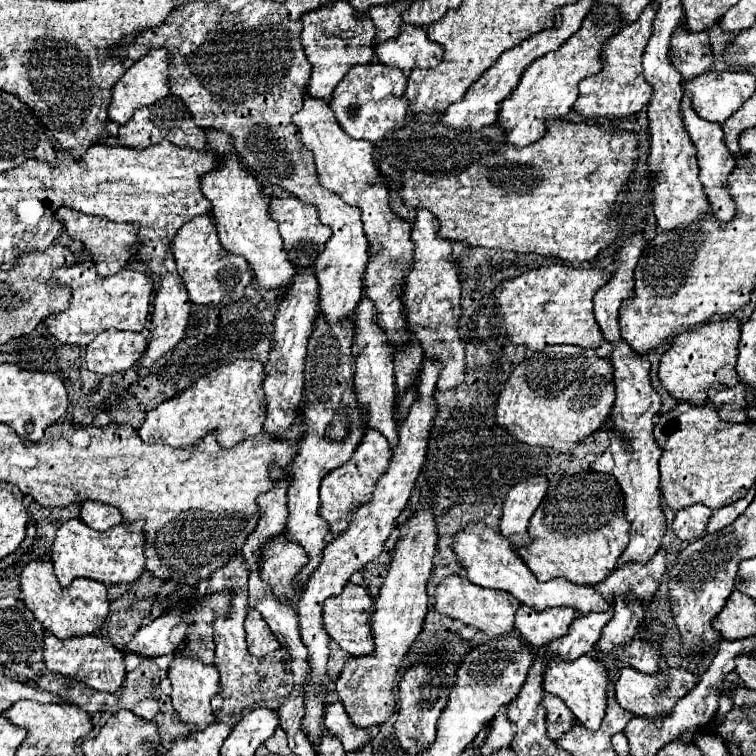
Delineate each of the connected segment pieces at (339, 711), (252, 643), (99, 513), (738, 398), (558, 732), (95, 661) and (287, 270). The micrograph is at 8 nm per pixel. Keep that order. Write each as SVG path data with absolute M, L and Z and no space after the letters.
M339 700L325 704L323 724L325 724L325 728L327 728L333 736L337 736L337 738L341 740L345 752L351 752L351 750L355 750L355 748L359 748L361 744L367 744L367 742L371 740L371 736L369 736L367 730L357 728L357 726L349 720L349 716L347 716L347 712L345 712L345 708L343 708L343 704L341 704Z
M249 610L249 612L247 612L245 634L247 634L249 652L251 652L253 656L265 656L265 654L281 648L281 644L279 644L277 638L273 636L271 628L267 626L267 622L263 620L263 616L261 616L257 610Z
M83 502L81 504L81 520L99 530L99 532L105 532L107 528L115 526L115 524L121 524L123 522L123 516L117 508L113 506L107 506L107 504L101 504L101 502Z
M737 384L733 388L711 388L709 402L717 408L719 418L725 422L745 422L747 418L747 386Z
M545 694L543 706L547 710L547 734L551 740L559 740L565 732L569 732L577 724L573 712L557 696Z
M91 634L91 636L79 636L59 640L55 636L47 636L45 640L45 664L53 674L79 678L79 682L85 682L89 688L105 690L105 692L117 692L123 686L125 680L125 653L114 647L107 638Z
M207 130L207 138L209 150L217 152L217 156L221 158L221 166L201 178L201 192L213 206L213 216L217 222L217 232L223 248L243 256L251 264L259 286L263 288L287 286L295 276L295 266L287 260L287 254L283 252L283 242L275 226L275 220L269 218L269 198L261 194L261 184L257 182L257 178L251 176L233 156L235 152L231 138L225 132Z

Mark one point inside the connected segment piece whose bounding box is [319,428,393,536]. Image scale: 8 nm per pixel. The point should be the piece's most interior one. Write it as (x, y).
(345, 489)

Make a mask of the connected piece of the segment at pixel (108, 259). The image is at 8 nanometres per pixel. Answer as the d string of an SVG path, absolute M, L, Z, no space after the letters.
M59 208L55 212L55 220L65 224L65 232L73 240L83 242L85 250L91 254L91 258L95 262L95 268L97 268L99 276L117 274L119 270L123 270L127 266L127 262L137 252L137 228L135 228L135 224L117 224L117 222L107 220L107 218L89 216L89 214L71 210L71 208Z

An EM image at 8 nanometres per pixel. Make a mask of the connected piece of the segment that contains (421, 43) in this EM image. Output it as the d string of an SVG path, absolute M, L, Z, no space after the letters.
M401 22L397 38L375 44L375 60L385 66L409 72L413 68L433 68L443 58L443 48L425 36L425 30L415 24Z

